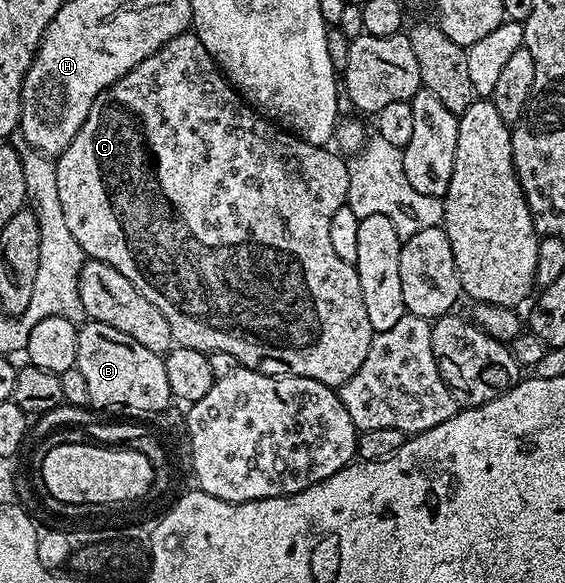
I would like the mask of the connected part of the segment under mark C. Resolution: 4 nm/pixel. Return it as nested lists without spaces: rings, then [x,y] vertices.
[[[185,32],[174,36],[174,40],[170,40],[162,48],[158,48],[158,52],[154,52],[149,58],[142,60],[142,64],[138,64],[130,72],[126,72],[126,76],[122,76],[114,84],[110,84],[107,90],[102,91],[94,100],[82,128],[78,128],[74,140],[59,154],[55,163],[58,176],[58,200],[62,204],[62,213],[66,215],[66,225],[70,227],[74,240],[78,240],[78,244],[91,261],[105,262],[110,264],[110,268],[118,268],[118,272],[122,272],[122,276],[126,276],[126,280],[130,280],[130,284],[134,284],[134,288],[138,288],[138,292],[142,292],[142,296],[146,296],[146,300],[150,300],[150,304],[154,304],[154,308],[158,308],[158,312],[162,312],[162,316],[166,316],[166,324],[170,324],[172,341],[175,345],[201,350],[203,354],[207,355],[214,352],[230,352],[230,356],[234,356],[236,363],[245,370],[257,370],[259,374],[309,378],[333,388],[339,388],[343,382],[350,380],[350,376],[354,376],[354,372],[358,372],[358,368],[362,368],[362,360],[366,360],[366,352],[370,352],[374,333],[370,319],[366,316],[366,304],[362,300],[362,284],[358,280],[355,265],[342,260],[342,256],[338,256],[338,252],[334,252],[333,246],[330,245],[330,220],[334,217],[334,212],[338,212],[338,208],[345,206],[348,200],[348,189],[350,188],[348,163],[335,149],[303,142],[301,138],[289,134],[287,130],[249,106],[236,93],[232,83],[220,73],[220,67],[212,59],[210,52],[206,52],[202,40],[198,40],[196,33]]]

